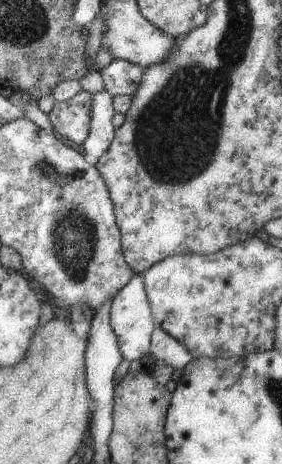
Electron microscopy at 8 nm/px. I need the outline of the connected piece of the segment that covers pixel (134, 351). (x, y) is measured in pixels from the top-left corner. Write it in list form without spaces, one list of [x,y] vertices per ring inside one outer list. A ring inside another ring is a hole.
[[[142,274],[131,276],[130,283],[114,297],[111,317],[124,358],[141,360],[149,353],[151,332],[156,326]]]

